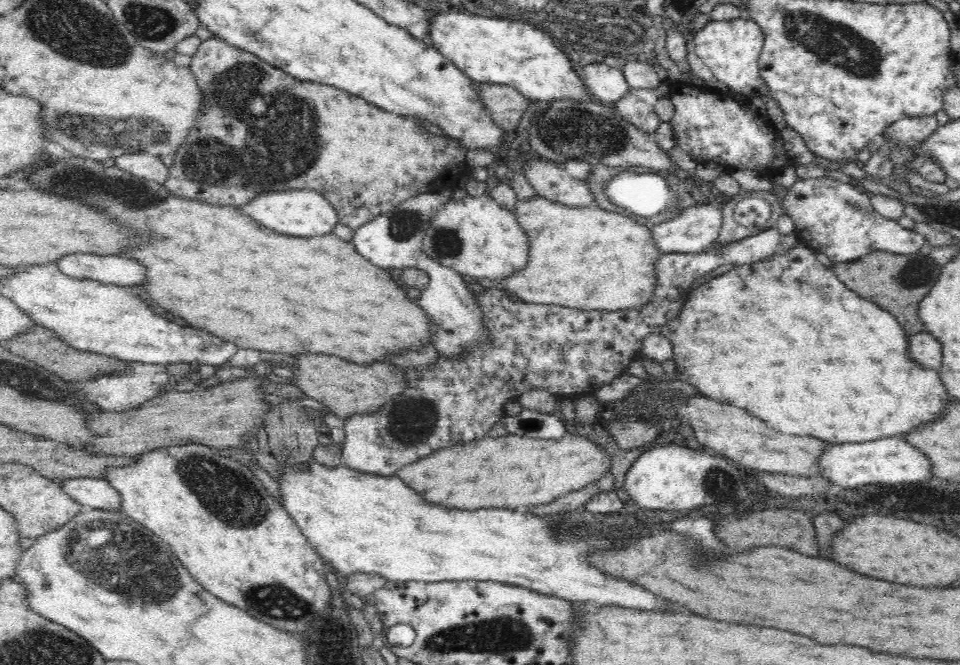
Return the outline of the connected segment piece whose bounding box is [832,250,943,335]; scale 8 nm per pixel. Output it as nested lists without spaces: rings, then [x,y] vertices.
[[[876,250],[856,260],[834,263],[832,269],[848,288],[890,311],[903,324],[906,333],[913,335],[925,331],[924,321],[918,314],[920,305],[942,274],[943,267],[934,262],[936,260],[921,252],[907,255]]]

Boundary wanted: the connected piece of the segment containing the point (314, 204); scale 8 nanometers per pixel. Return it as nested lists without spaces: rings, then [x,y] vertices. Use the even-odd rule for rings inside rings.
[[[290,190],[261,194],[240,208],[244,214],[275,233],[288,237],[321,237],[332,233],[338,224],[338,211],[322,193],[314,190]]]

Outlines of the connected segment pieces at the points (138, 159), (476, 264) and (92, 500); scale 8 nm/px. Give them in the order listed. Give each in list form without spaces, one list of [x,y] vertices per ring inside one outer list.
[[[124,154],[115,161],[118,168],[136,175],[136,178],[153,181],[162,186],[169,180],[168,167],[159,157],[150,154]]]
[[[490,194],[450,200],[426,230],[422,249],[434,260],[471,280],[512,278],[530,264],[530,237],[526,229],[513,212],[502,208]]]
[[[78,477],[61,482],[66,493],[81,505],[91,506],[93,509],[105,510],[106,512],[122,513],[122,495],[108,479]]]

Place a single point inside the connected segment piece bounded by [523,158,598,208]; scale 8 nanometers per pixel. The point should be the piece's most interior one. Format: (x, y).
(553, 183)

